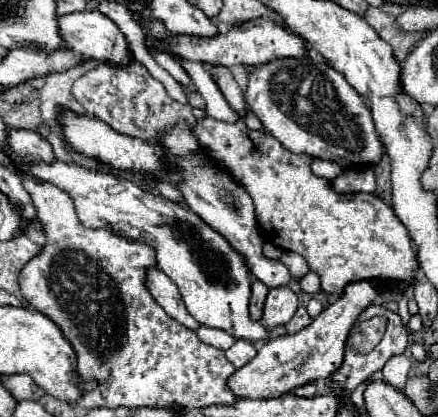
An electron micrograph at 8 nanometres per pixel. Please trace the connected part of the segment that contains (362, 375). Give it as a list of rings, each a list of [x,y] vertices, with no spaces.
[[[369,305],[361,313],[361,329],[353,329],[349,333],[347,345],[345,345],[345,359],[341,367],[331,375],[331,391],[337,397],[347,397],[351,391],[369,379],[373,373],[381,371],[383,365],[393,355],[401,355],[407,349],[407,327],[401,323],[399,313],[393,313],[385,309],[383,305]]]

